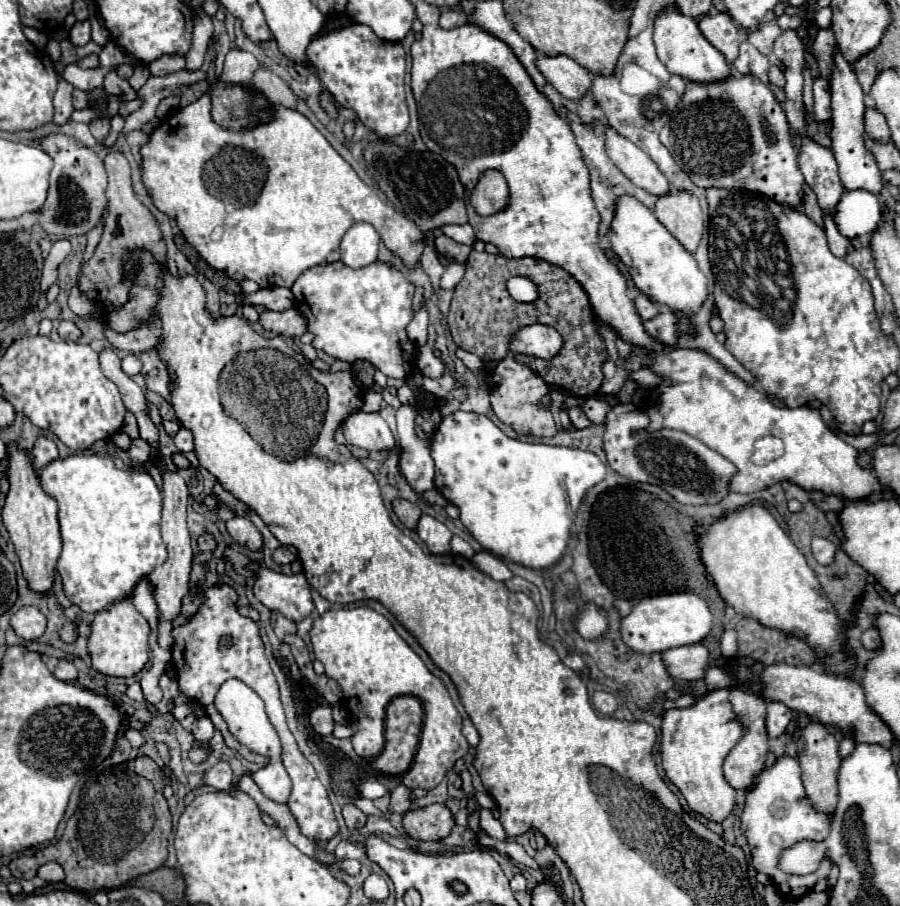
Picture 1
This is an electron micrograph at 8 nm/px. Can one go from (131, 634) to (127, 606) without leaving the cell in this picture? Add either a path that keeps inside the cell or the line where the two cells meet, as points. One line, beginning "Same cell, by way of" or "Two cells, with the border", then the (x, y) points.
Same cell, by way of (126, 623)

